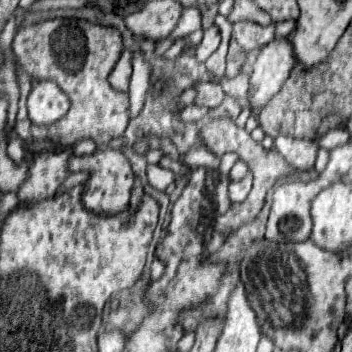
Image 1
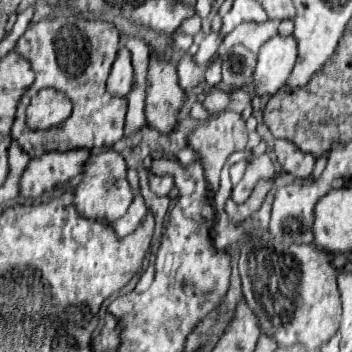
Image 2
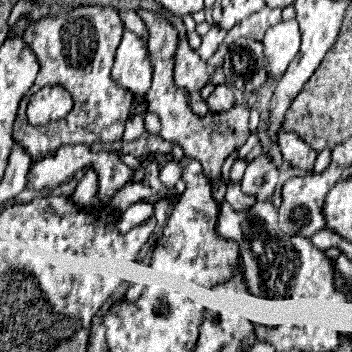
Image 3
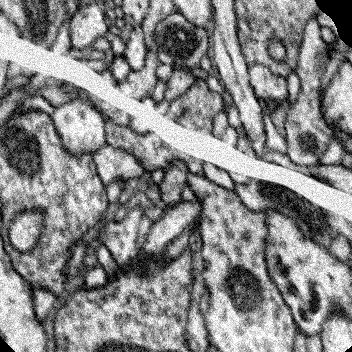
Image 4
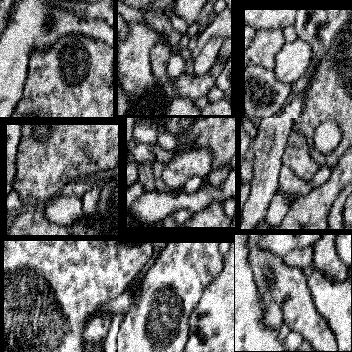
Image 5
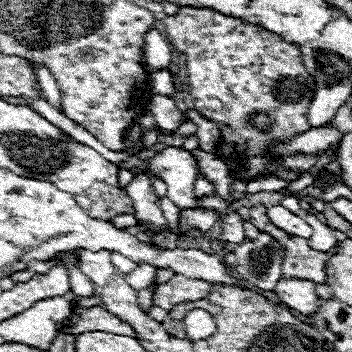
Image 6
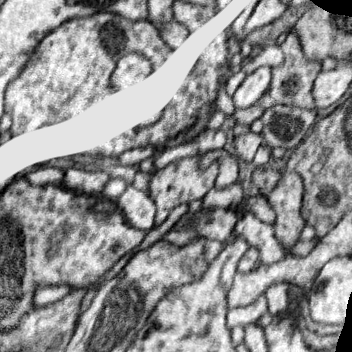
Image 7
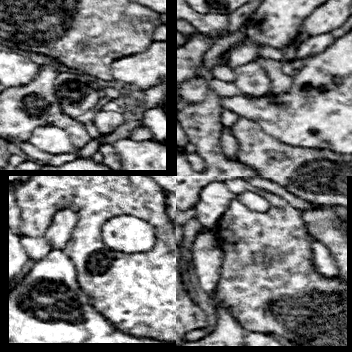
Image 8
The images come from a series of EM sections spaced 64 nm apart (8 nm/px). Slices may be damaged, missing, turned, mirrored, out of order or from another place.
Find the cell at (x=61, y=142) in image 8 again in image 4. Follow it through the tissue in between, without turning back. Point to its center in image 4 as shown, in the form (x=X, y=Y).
(x=135, y=48)

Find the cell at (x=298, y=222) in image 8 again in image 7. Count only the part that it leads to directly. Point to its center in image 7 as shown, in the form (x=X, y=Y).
(x=34, y=235)

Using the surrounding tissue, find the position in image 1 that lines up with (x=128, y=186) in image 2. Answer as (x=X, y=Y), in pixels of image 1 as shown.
(x=128, y=186)

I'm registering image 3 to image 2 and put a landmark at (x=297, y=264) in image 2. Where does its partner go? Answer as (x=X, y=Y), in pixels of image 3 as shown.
(x=302, y=252)

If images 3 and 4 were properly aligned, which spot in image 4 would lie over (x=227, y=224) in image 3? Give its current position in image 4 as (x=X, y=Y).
(x=245, y=197)

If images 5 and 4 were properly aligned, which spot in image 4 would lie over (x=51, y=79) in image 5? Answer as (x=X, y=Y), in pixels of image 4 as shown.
(x=16, y=185)

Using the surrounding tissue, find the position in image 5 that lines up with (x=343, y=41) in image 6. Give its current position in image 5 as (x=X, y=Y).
(x=25, y=17)

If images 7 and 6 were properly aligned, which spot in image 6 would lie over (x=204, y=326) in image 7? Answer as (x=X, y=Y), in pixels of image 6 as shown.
(x=46, y=230)

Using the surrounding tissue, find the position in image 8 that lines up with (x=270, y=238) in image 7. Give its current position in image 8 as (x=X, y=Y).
(x=191, y=72)

